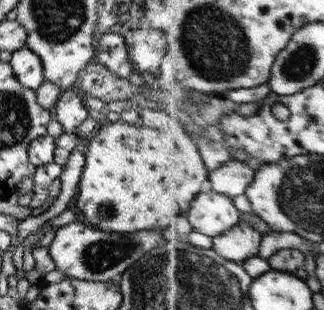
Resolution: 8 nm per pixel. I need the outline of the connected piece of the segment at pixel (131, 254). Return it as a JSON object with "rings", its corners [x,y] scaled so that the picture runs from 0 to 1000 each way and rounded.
{"rings":[[[235,710],[179,735],[167,774],[151,790],[148,816],[173,852],[173,871],[198,877],[204,894],[327,910],[340,900],[367,900],[380,877],[444,819],[503,787],[506,768],[494,742],[429,742],[395,755],[333,748]]]}

